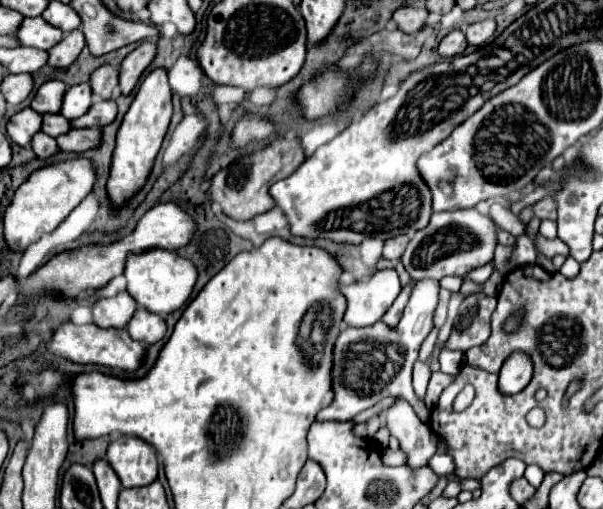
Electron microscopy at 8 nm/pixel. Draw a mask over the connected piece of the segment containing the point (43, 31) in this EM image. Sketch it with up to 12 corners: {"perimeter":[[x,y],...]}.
{"perimeter":[[42,16],[24,18],[22,46],[50,50],[64,34]]}

